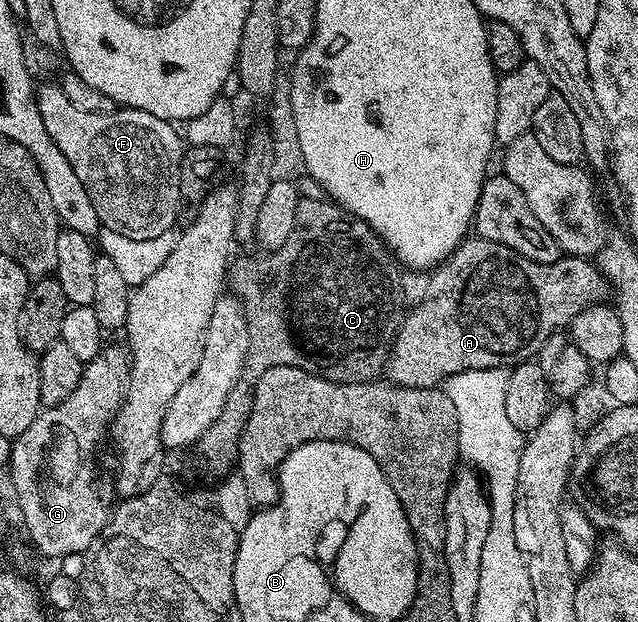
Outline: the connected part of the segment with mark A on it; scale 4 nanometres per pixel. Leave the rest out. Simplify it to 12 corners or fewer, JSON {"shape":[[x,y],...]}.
{"shape":[[463,239],[390,346],[428,389],[533,360],[562,267]]}

